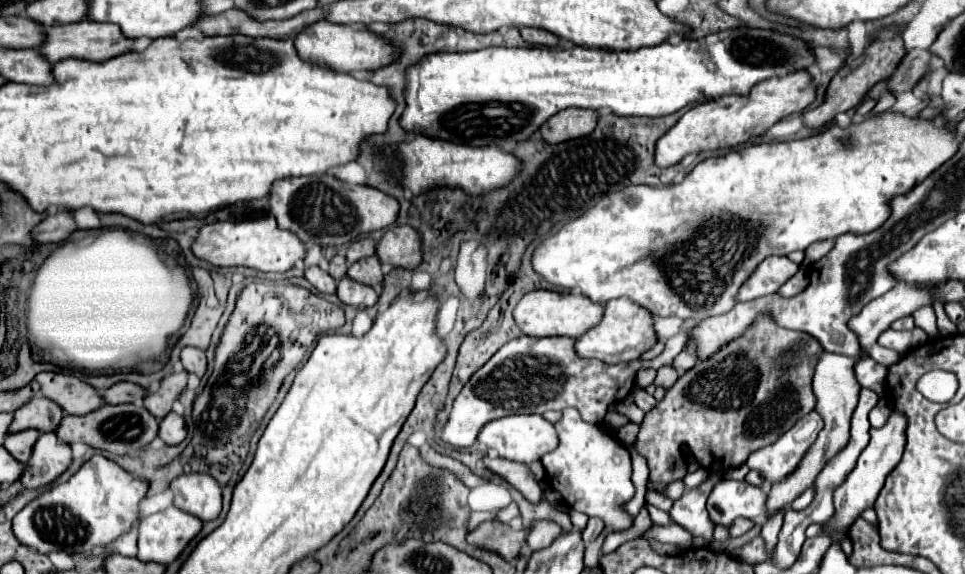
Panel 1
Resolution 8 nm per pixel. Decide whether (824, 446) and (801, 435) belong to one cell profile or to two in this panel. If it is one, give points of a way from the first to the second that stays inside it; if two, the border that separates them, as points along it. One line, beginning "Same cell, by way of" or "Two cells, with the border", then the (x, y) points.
Two cells, with the border (792, 475), (822, 431), (822, 417), (814, 410)

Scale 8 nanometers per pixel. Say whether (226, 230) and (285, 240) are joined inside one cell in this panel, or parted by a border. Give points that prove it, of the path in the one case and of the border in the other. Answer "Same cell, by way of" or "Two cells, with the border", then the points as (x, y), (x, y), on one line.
Same cell, by way of (246, 236)

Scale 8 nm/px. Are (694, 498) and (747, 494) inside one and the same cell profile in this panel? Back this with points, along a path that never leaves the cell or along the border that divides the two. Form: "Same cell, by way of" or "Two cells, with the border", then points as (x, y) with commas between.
Two cells, with the border (716, 526), (709, 519), (706, 504), (713, 487), (724, 477)

